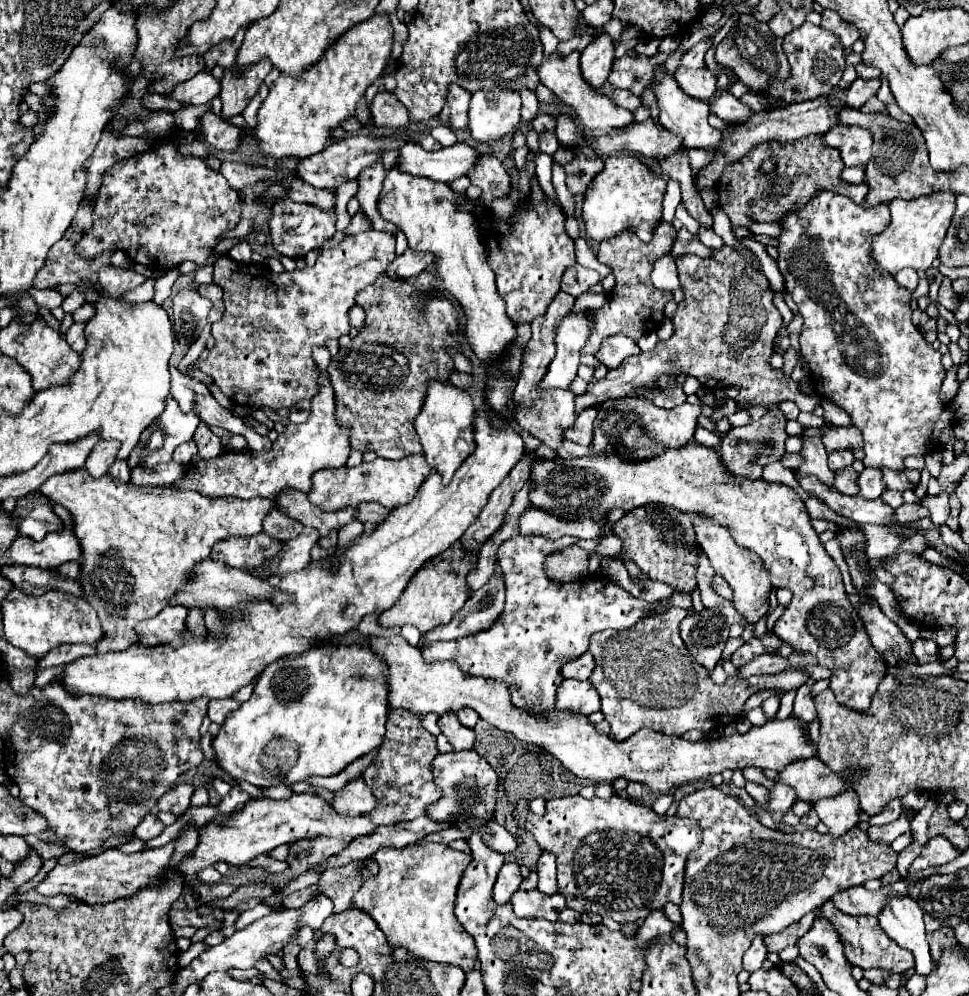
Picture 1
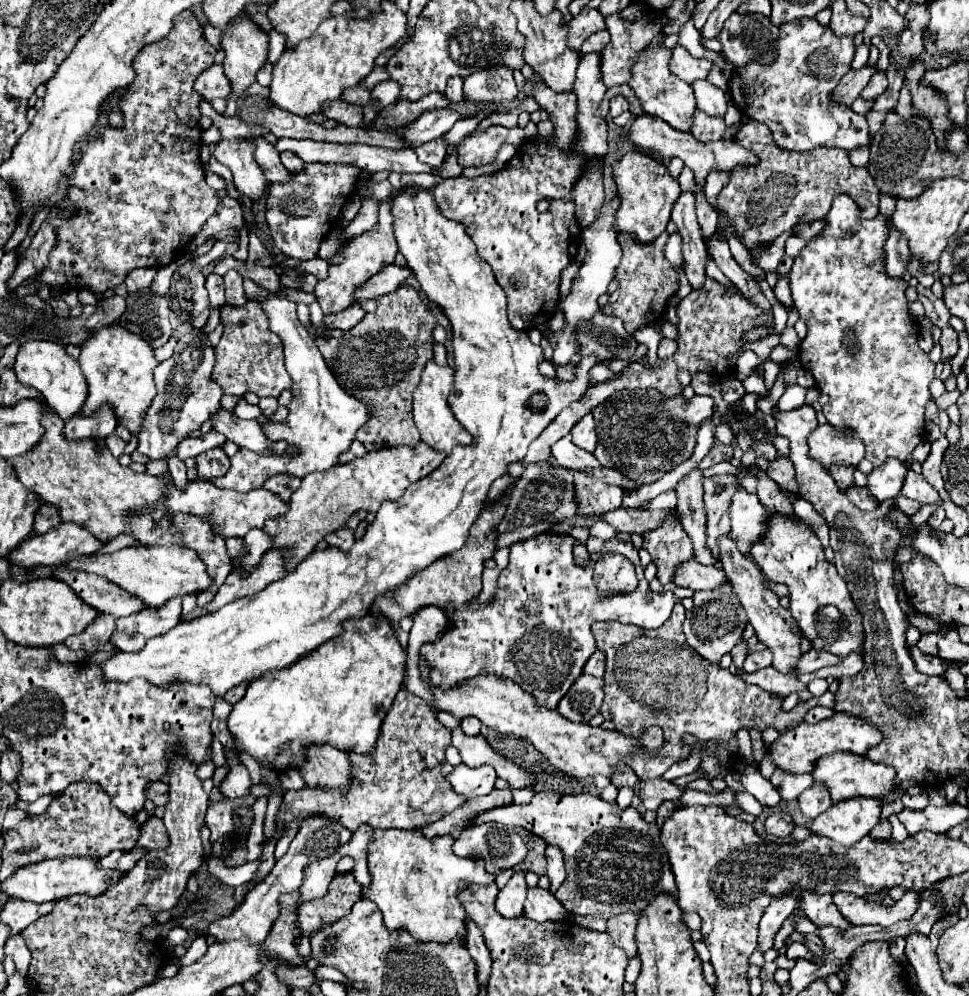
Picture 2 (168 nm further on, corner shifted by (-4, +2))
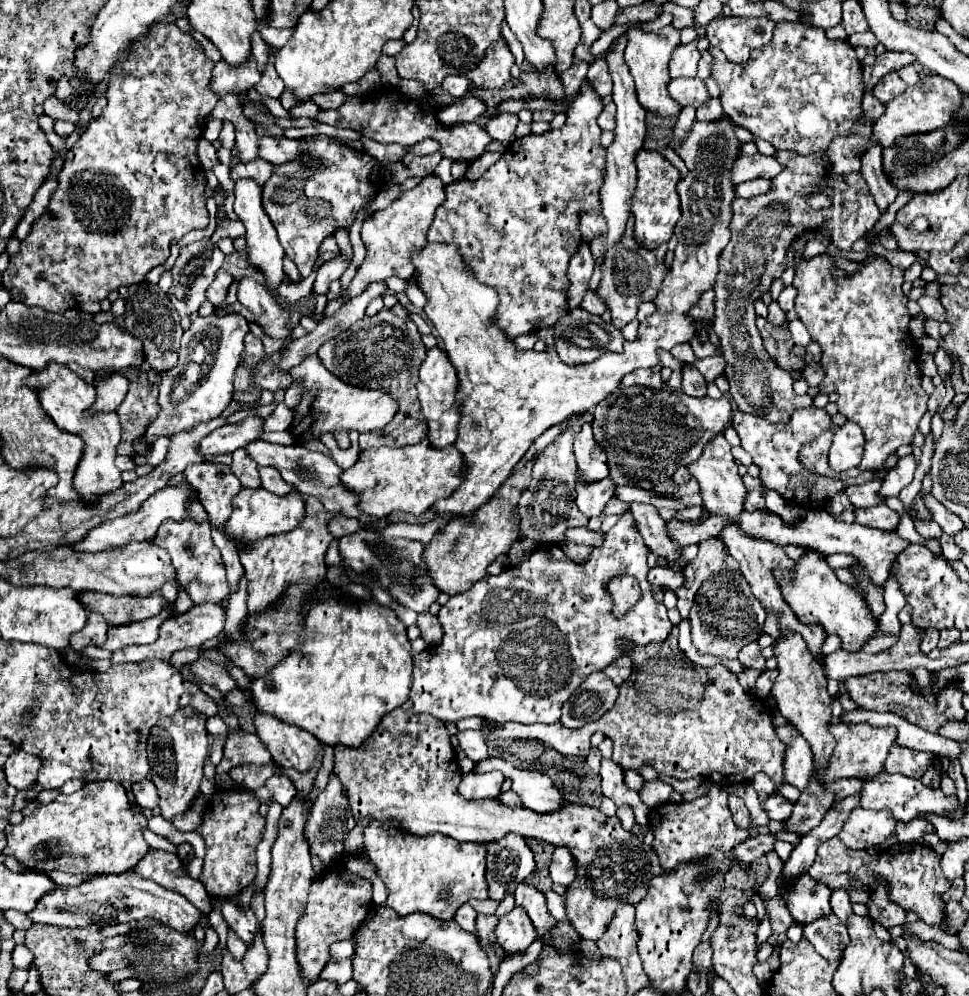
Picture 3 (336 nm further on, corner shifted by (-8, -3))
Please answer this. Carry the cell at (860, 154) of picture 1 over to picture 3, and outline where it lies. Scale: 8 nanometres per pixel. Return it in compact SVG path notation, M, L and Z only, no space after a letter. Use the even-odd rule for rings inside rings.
M778 22L776 28L774 28L774 38L770 42L770 46L764 46L764 48L758 48L752 52L750 60L746 64L732 64L724 58L724 54L718 50L718 48L710 48L708 50L712 56L714 56L714 68L712 68L712 76L716 78L722 94L720 94L720 100L722 100L722 108L724 112L740 126L748 128L754 136L760 136L764 138L766 142L770 142L776 150L790 150L790 152L796 152L796 154L814 154L814 152L826 152L830 142L836 138L836 136L850 136L854 134L854 128L860 126L858 120L862 118L862 96L864 96L864 88L862 88L862 66L856 58L856 50L854 46L848 42L848 40L830 40L822 28L816 28L816 26L808 26L808 24L802 24L802 22Z

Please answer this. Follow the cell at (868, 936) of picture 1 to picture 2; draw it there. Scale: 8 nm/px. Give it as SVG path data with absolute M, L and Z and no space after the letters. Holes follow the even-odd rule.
M802 893L800 895L800 909L804 911L804 915L816 923L818 927L824 925L834 925L838 929L848 929L852 925L846 925L846 921L842 921L842 915L838 913L836 905L832 903L832 895L816 895L816 893Z

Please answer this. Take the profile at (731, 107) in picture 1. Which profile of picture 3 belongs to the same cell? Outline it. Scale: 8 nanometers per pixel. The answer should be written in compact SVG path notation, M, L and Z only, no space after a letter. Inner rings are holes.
M676 78L676 80L670 80L668 90L670 90L670 96L674 100L678 100L682 106L700 108L700 106L706 106L708 100L710 100L708 88L706 88L704 80L700 80L700 78Z

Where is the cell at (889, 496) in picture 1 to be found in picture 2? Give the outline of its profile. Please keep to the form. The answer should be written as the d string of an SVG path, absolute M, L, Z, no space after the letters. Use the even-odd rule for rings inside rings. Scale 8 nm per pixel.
M898 495L898 497L896 497L896 503L898 503L898 509L900 509L902 513L906 513L908 517L912 517L912 515L920 509L920 503L918 503L918 501L912 501L912 499L904 497L904 495Z

